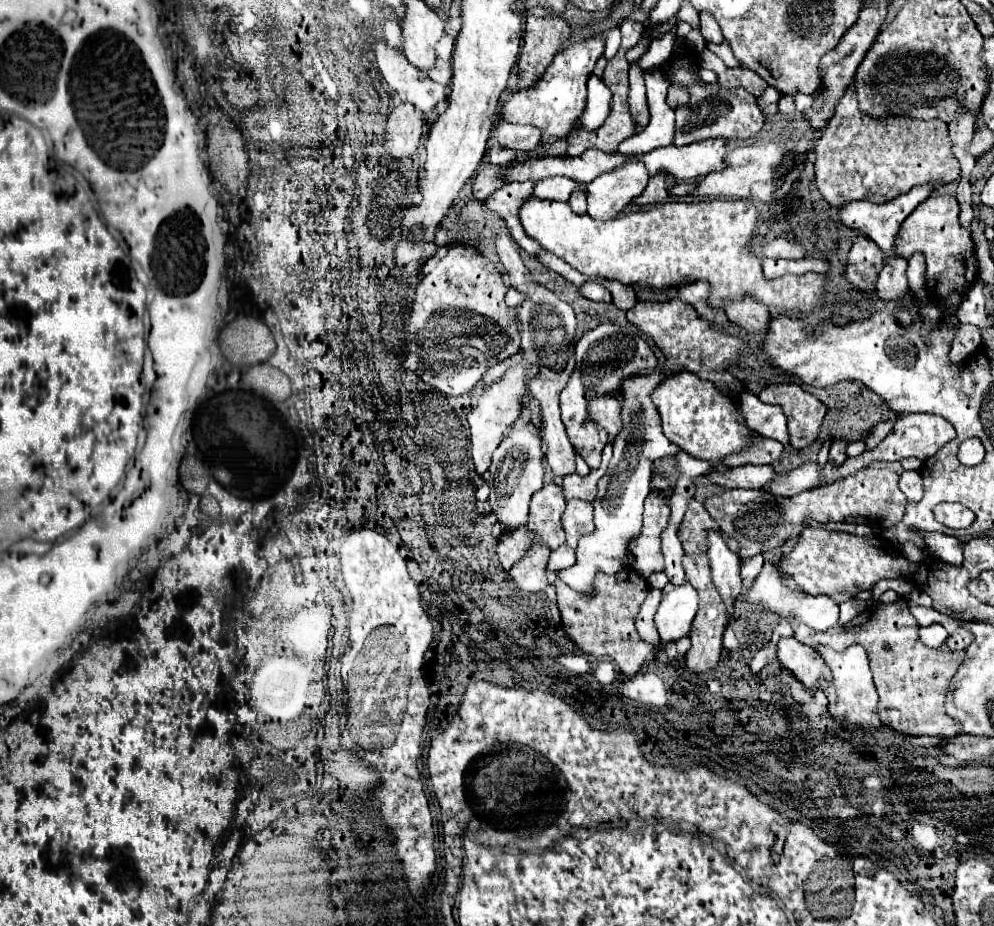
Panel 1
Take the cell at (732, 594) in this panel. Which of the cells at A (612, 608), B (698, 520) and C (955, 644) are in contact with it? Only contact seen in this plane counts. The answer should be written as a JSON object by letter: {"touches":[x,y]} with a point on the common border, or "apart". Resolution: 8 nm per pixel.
{"A":"apart","B":{"touches":[707,538]},"C":"apart"}

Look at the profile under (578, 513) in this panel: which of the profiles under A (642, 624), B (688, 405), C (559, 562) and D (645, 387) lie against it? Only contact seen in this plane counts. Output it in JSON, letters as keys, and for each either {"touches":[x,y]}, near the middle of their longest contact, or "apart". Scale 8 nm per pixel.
{"A":"apart","B":"apart","C":{"touches":[570,546]},"D":{"touches":[593,525]}}

